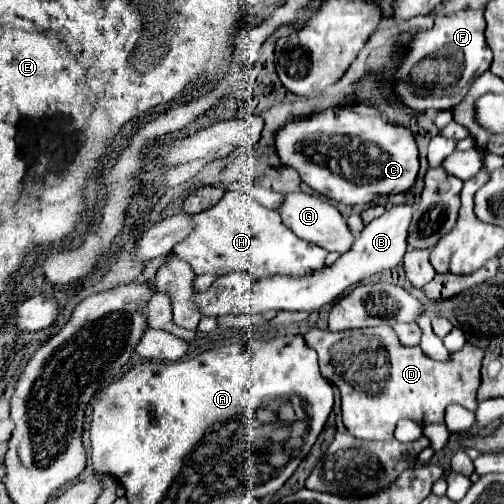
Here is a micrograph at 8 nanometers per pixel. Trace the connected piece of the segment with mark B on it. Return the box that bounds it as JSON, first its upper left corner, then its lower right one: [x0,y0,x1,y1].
[192,204,414,316]

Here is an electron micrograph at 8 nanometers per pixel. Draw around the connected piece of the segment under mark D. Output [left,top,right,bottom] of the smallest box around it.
[304,324,484,440]

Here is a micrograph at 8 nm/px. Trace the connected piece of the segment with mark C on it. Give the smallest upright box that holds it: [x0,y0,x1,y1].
[276,108,420,206]

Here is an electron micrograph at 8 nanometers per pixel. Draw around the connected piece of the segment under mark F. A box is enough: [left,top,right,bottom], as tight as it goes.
[394,10,492,108]

